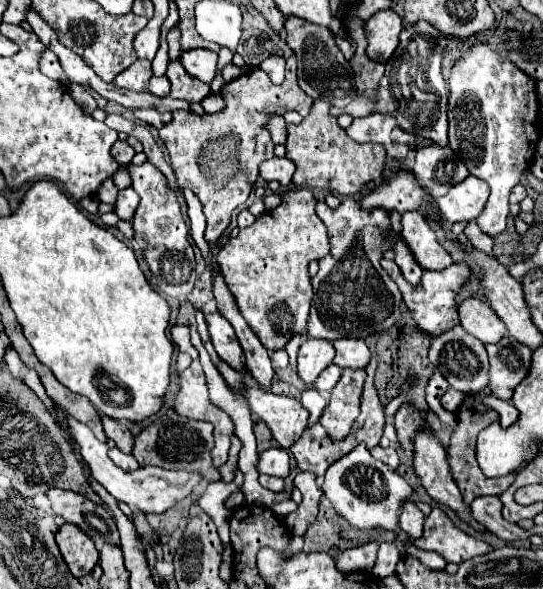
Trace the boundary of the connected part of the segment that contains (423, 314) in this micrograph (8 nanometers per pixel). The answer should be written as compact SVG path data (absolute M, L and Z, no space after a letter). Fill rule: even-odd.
M382 260L382 268L388 272L388 276L398 284L400 292L402 292L402 298L408 306L408 310L412 312L412 318L416 322L416 328L424 334L430 334L432 338L434 336L440 336L442 332L446 332L448 328L454 328L460 320L458 320L458 302L456 302L456 296L460 294L460 288L470 280L472 276L472 270L466 266L466 264L452 264L450 268L446 270L424 270L424 276L422 276L422 284L420 286L412 286L404 280L400 268L396 266L394 260Z

